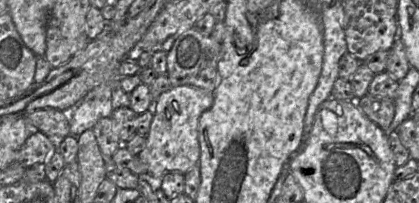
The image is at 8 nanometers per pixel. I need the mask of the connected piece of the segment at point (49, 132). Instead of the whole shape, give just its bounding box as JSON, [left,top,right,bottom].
[25,109,70,143]

